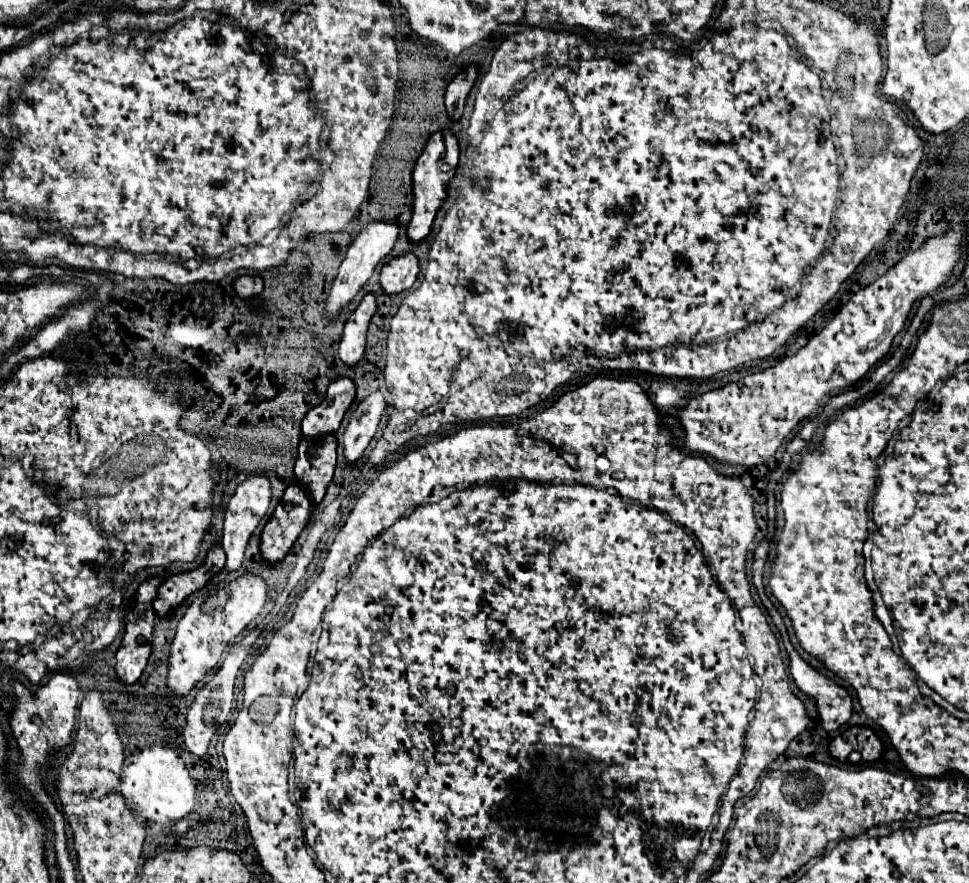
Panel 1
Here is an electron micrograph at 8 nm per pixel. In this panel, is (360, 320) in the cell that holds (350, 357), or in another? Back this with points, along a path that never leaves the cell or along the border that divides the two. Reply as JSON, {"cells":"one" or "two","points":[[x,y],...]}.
{"cells":"one","points":[[360,328]]}

